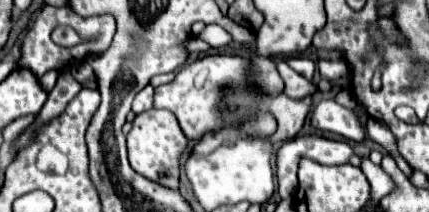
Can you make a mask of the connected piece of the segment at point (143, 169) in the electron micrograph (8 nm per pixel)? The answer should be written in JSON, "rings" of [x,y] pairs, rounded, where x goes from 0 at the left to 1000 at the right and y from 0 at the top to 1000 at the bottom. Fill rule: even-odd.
{"rings":[[[343,519],[324,538],[310,575],[310,613],[296,632],[296,708],[305,792],[347,840],[352,858],[371,858],[385,887],[417,887],[417,745],[431,717],[441,660],[427,642],[413,557],[389,519]]]}

